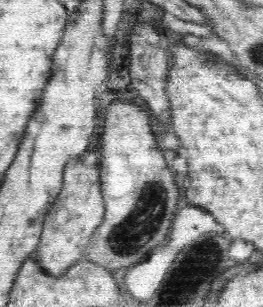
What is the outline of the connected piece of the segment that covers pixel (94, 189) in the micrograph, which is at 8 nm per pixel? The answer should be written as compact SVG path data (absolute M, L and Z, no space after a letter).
M68 163L63 173L63 187L47 213L39 239L38 253L42 265L52 273L64 273L76 261L83 259L94 229L99 227L105 215L105 203L98 179L98 167L84 167L82 163Z

